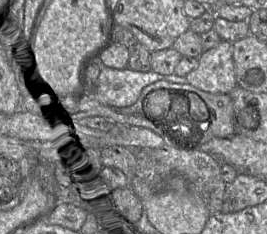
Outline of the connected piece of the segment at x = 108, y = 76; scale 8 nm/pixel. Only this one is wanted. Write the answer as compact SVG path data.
M102 66L97 85L88 97L94 97L101 104L111 107L128 107L133 105L144 87L160 80L171 83L189 84L186 77L176 74L161 75L153 70L139 72L130 69L115 69Z

